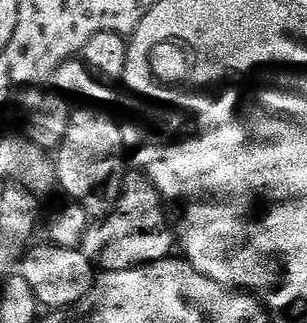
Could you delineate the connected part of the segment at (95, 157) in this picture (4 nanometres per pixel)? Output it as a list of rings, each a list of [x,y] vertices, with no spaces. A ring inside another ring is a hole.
[[[80,106],[80,109],[73,111],[68,117],[65,137],[62,138],[59,148],[54,152],[54,163],[56,165],[56,182],[59,191],[65,192],[67,199],[74,204],[80,204],[87,210],[89,217],[99,218],[108,215],[112,207],[120,197],[120,183],[124,180],[126,165],[124,165],[124,135],[117,121],[110,117],[96,106]]]

